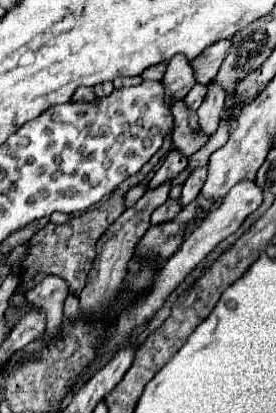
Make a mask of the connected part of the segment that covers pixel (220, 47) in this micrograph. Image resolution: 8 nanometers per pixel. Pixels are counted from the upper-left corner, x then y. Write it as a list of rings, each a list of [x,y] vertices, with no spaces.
[[[223,39],[223,41],[217,41],[215,45],[207,47],[205,53],[201,53],[199,57],[195,57],[191,61],[193,69],[195,69],[195,77],[197,77],[197,83],[209,83],[215,73],[219,71],[223,59],[227,57],[227,51],[231,47],[231,39]]]

